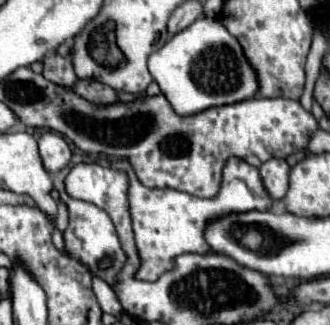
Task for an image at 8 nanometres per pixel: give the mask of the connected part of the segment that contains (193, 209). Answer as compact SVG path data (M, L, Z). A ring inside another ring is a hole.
M231 158L227 168L223 170L223 184L215 198L197 198L181 190L173 188L147 188L143 186L131 164L127 160L97 160L101 166L113 166L119 170L125 170L129 176L129 210L133 218L133 232L135 232L135 244L139 252L139 268L135 272L137 280L155 282L163 272L169 272L175 268L175 258L181 254L211 254L211 246L205 240L205 228L209 222L219 220L223 216L235 214L235 212L249 212L249 210L267 210L273 202L269 202L269 196L265 194L259 170L255 166L249 166L247 162L241 162L239 158Z

